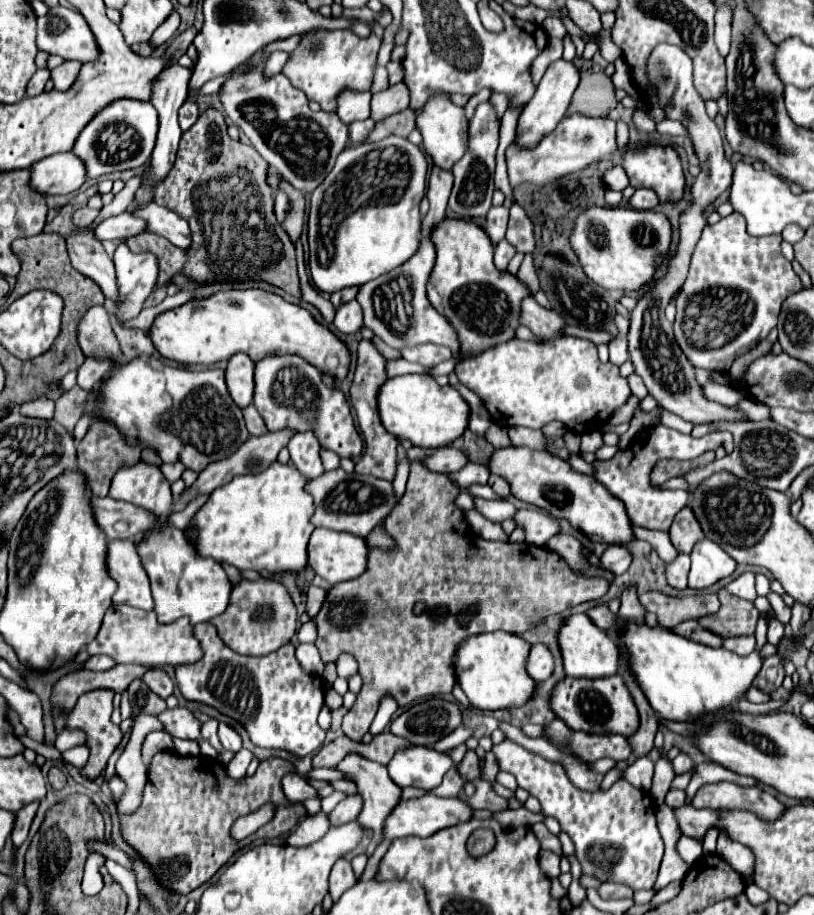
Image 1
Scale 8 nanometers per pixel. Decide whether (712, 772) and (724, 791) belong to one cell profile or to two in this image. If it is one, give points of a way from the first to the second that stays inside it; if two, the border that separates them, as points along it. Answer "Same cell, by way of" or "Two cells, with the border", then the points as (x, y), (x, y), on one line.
Two cells, with the border (691, 804), (696, 791), (705, 784), (731, 781), (733, 784), (744, 787), (755, 787), (758, 785)

